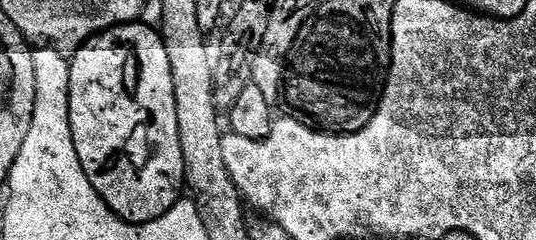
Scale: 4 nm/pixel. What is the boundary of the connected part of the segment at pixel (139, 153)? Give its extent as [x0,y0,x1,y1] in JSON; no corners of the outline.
[69,21,186,222]

